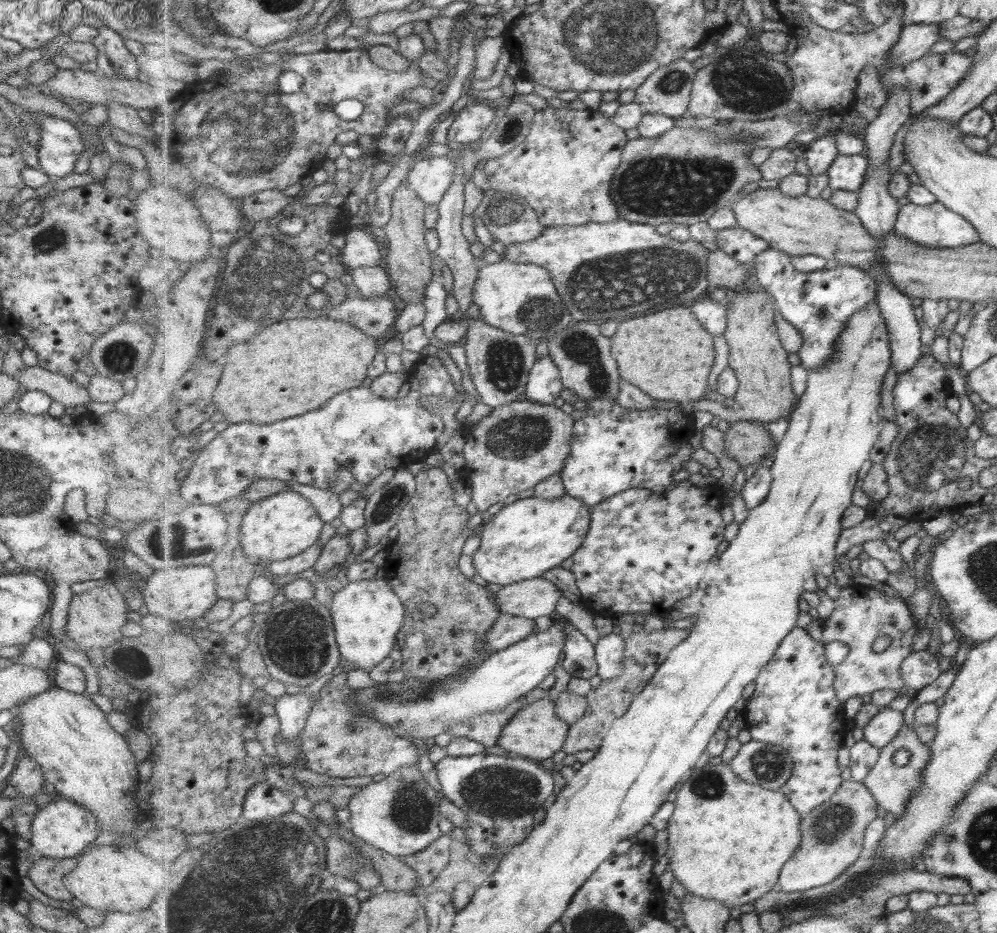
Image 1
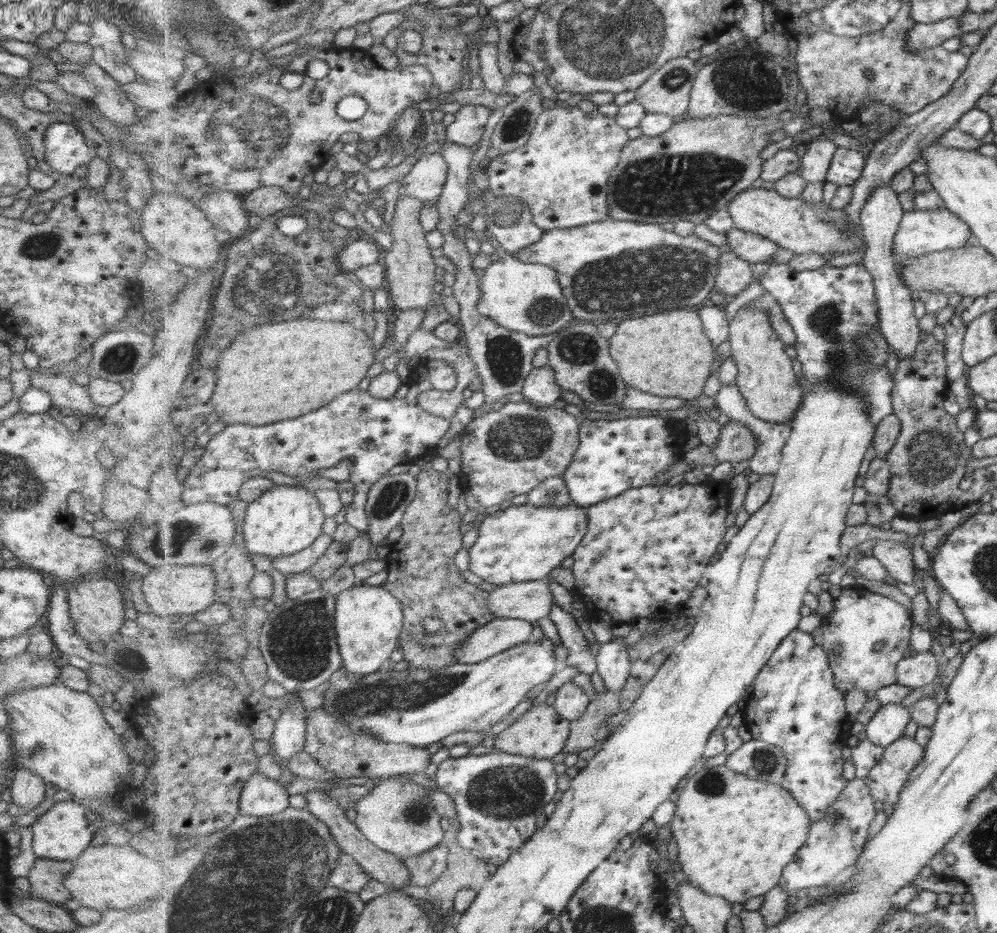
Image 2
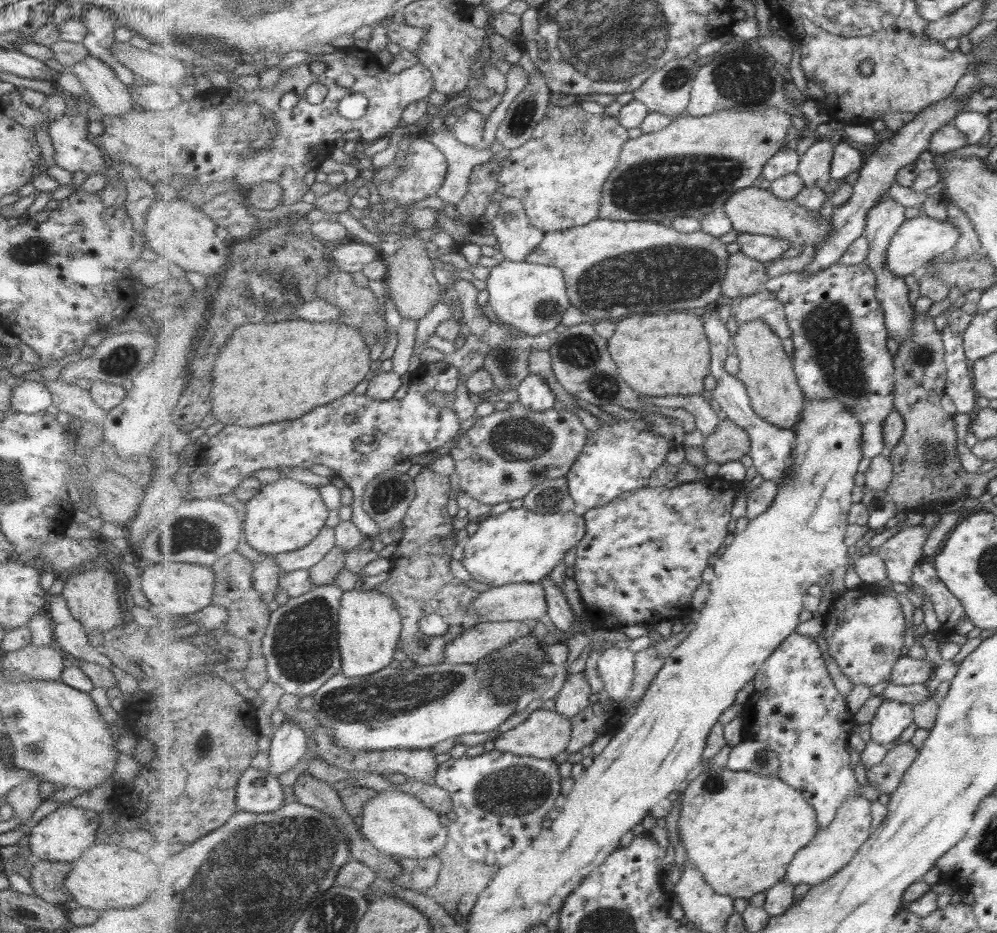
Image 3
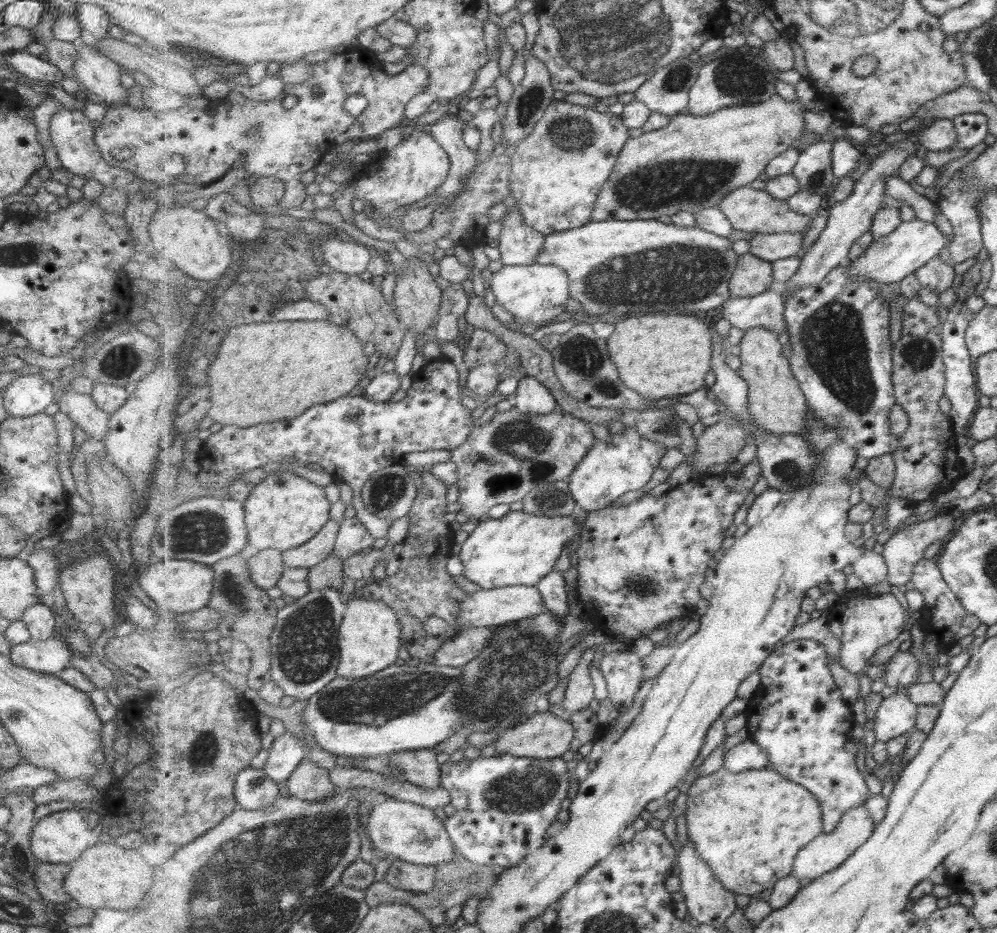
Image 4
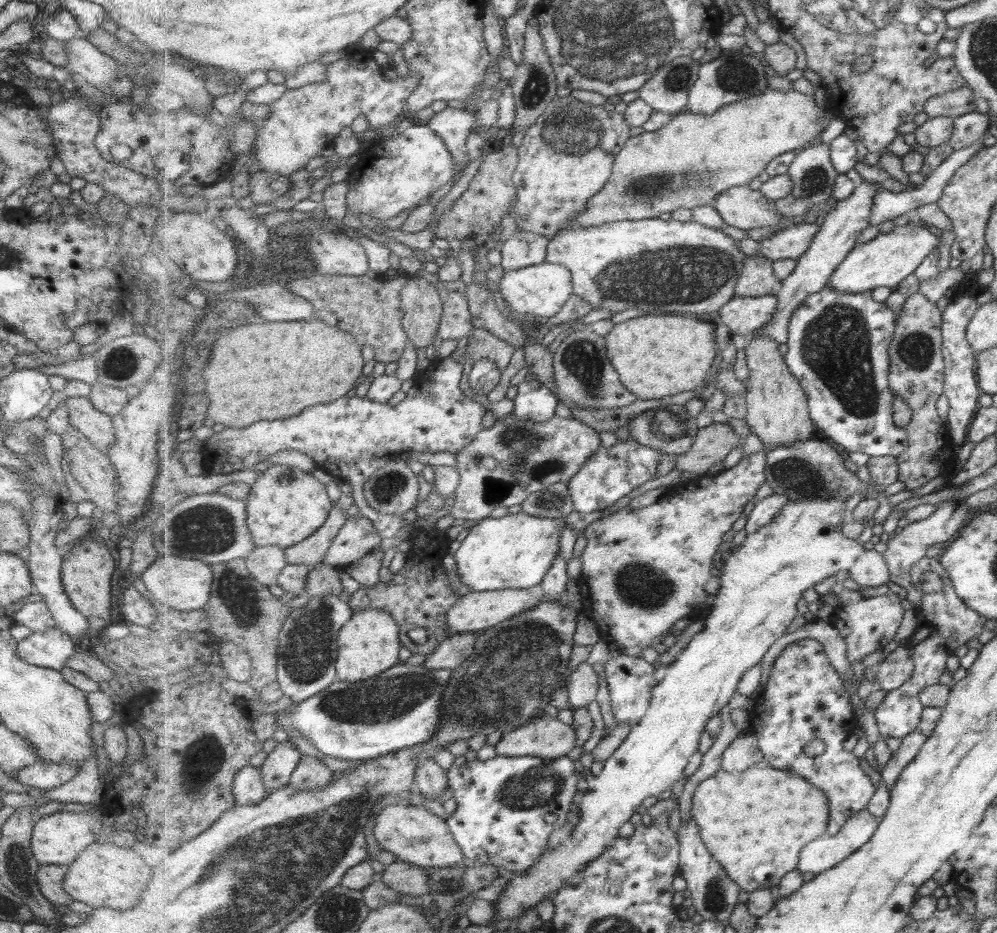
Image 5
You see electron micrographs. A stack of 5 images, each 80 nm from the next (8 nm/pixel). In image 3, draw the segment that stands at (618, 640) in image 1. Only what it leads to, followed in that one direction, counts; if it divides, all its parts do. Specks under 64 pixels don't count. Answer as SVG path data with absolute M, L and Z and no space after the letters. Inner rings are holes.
M610 647L601 653L596 666L599 676L604 681L604 689L609 698L613 697L617 700L623 700L631 694L631 690L633 690L635 684L635 661L635 653L627 648Z

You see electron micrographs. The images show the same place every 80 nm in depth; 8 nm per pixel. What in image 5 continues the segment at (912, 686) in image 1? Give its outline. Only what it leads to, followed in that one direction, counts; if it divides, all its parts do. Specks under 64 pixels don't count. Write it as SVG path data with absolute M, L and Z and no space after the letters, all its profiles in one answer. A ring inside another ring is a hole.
M904 643L891 651L876 669L876 682L887 692L900 688L913 676L914 660Z

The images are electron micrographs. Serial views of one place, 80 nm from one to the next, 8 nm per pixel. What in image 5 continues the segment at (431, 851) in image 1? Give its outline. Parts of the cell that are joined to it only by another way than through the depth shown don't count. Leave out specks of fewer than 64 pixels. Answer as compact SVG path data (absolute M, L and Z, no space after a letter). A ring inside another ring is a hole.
M395 861L384 867L382 882L391 890L407 896L427 897L429 894L429 869L405 862Z

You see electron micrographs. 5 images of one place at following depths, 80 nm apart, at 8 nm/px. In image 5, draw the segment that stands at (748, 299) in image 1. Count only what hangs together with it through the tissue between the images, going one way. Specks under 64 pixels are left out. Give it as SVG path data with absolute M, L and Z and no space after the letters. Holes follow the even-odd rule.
M767 335L749 338L747 343L744 348L749 370L748 381L745 382L748 406L746 423L759 437L766 452L810 440L814 421L810 416L806 391L790 371L785 356L779 352L779 343Z

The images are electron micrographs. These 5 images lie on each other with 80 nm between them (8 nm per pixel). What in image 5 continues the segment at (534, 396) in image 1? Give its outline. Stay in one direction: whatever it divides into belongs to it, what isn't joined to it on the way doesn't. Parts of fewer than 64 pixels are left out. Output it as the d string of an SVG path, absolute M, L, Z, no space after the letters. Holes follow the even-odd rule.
M538 380L521 381L517 385L514 402L514 414L519 420L543 424L555 417L555 410L559 406L560 400L557 394Z

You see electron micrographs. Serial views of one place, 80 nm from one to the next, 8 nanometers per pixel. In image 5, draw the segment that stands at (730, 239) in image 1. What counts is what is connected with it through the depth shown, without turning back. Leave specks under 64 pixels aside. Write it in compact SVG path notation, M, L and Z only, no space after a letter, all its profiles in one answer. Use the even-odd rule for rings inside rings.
M810 220L796 225L785 226L768 238L762 238L758 254L771 261L801 258L811 246L821 228L821 220Z

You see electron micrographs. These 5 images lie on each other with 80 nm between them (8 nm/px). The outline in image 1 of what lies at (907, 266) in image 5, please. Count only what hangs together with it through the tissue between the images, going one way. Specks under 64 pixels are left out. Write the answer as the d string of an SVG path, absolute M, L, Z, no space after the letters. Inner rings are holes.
M911 202L901 207L895 225L896 233L911 239L915 244L933 248L955 248L977 243L981 238L978 231L958 213L951 212L942 202L934 202L929 206L917 206Z

